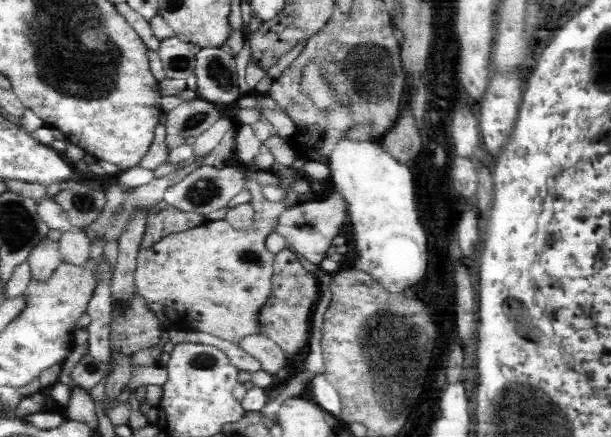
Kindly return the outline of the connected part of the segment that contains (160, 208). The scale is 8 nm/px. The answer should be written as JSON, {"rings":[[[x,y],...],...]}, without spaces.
{"rings":[[[158,200],[150,209],[140,245],[141,251],[152,249],[164,237],[198,227],[205,219],[199,213],[182,211],[166,200]]]}

